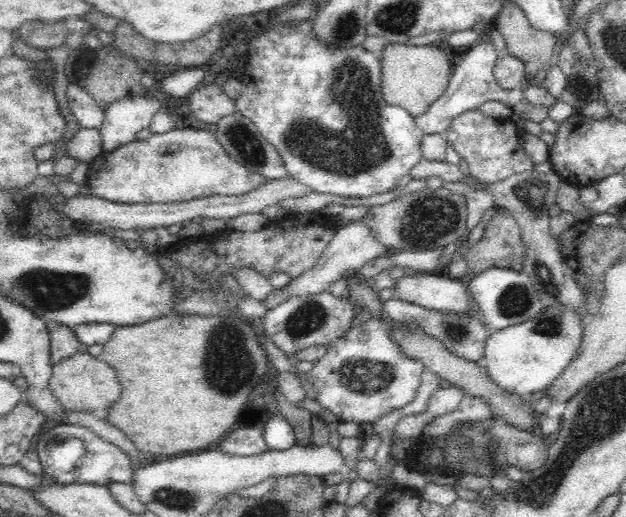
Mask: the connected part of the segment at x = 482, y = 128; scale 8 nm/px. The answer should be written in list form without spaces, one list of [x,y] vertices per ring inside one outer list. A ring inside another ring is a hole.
[[[477,107],[460,113],[444,132],[446,143],[467,162],[471,176],[475,180],[475,187],[470,188],[465,194],[468,207],[467,233],[476,228],[487,209],[496,206],[495,198],[488,190],[492,183],[533,170],[534,163],[526,157],[521,143],[523,133],[523,129],[515,121],[511,121],[511,118],[487,116]]]

